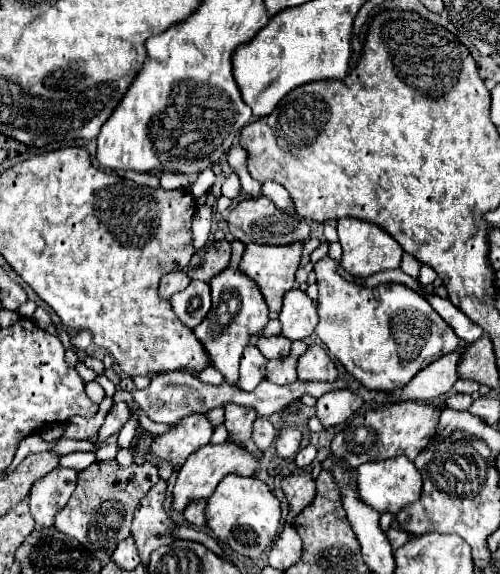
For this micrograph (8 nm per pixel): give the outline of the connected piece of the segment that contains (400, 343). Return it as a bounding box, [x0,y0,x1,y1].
[315,256,461,392]

